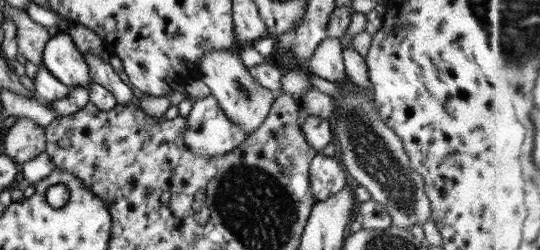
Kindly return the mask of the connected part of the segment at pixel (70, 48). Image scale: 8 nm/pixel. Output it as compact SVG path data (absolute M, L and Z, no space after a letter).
M58 32L46 43L41 65L59 82L70 88L88 88L89 66L68 32Z

